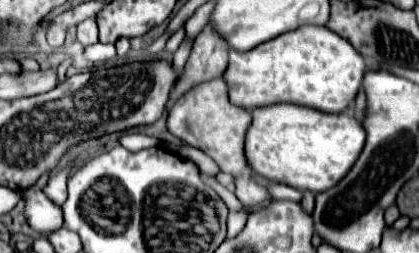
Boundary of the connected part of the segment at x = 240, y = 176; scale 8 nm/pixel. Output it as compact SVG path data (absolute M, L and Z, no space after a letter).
M224 78L210 80L208 84L198 84L190 92L186 92L168 112L168 130L182 142L206 152L220 166L222 172L232 174L234 186L236 186L234 190L236 198L244 206L254 208L254 206L270 204L274 198L264 184L256 182L256 172L246 160L244 142L246 142L246 132L250 124L252 124L252 112L246 108L234 106L230 102L228 84Z

